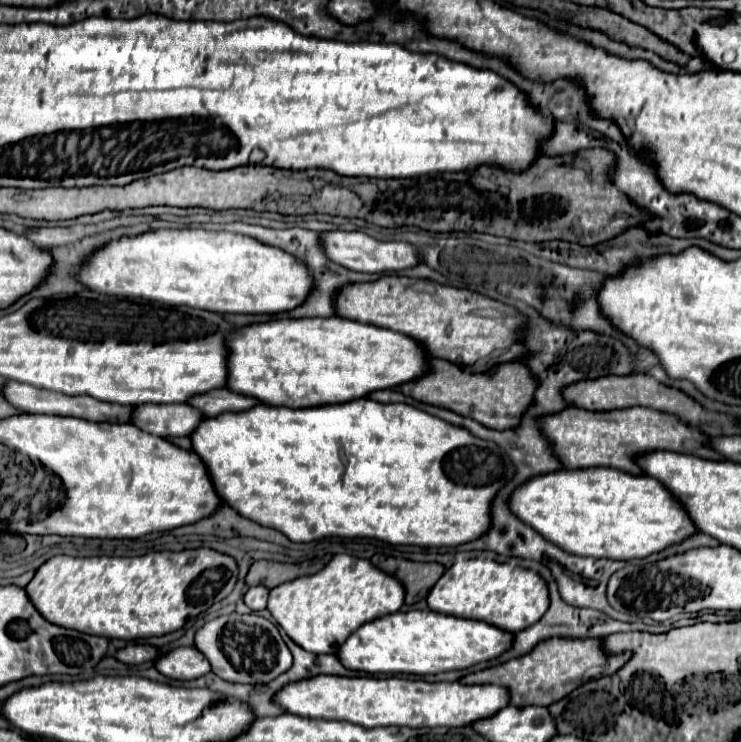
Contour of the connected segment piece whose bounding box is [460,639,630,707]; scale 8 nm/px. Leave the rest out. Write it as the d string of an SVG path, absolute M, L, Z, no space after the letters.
M550 639L536 645L524 657L510 659L502 665L470 673L462 677L460 683L462 685L466 683L468 685L500 685L508 689L508 695L510 695L508 705L514 705L514 707L528 707L528 705L548 707L552 703L552 695L554 695L554 701L558 701L566 697L570 691L574 691L576 687L580 687L586 681L584 673L588 669L602 667L604 669L602 675L612 675L628 661L628 657L630 657L628 653L608 657L600 649L600 639Z

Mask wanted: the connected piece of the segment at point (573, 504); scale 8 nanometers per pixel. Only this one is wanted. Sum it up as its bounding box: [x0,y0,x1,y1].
[508,469,696,561]

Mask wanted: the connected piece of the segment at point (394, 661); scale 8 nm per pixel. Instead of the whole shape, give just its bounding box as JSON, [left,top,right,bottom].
[336,611,514,675]

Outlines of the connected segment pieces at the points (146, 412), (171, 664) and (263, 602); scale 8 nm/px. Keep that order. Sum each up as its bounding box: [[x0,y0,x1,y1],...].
[[132,403,202,437],[156,647,212,681],[244,585,270,611]]

